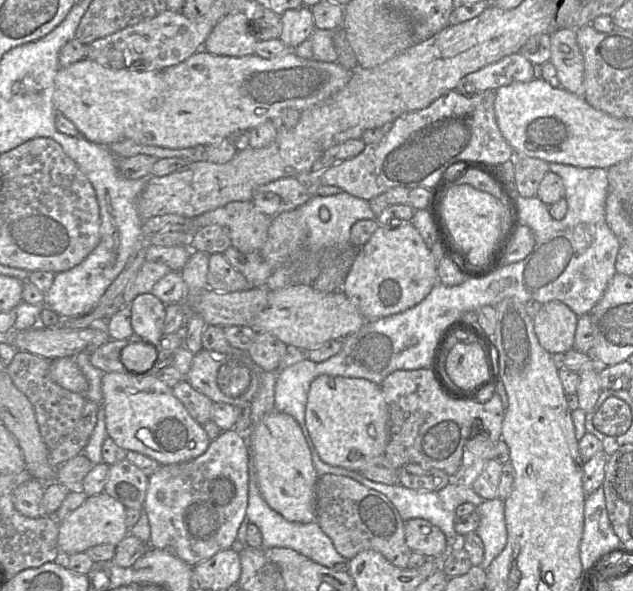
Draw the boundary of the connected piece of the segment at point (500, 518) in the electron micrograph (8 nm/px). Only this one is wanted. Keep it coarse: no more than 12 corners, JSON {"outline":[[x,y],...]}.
{"outline":[[505,502],[476,507],[486,571],[507,544]]}

